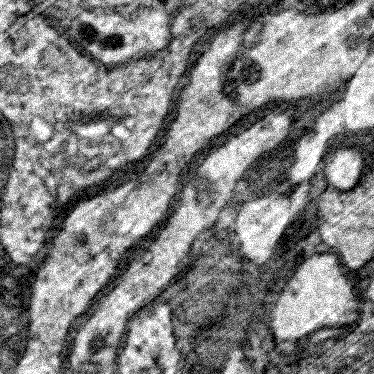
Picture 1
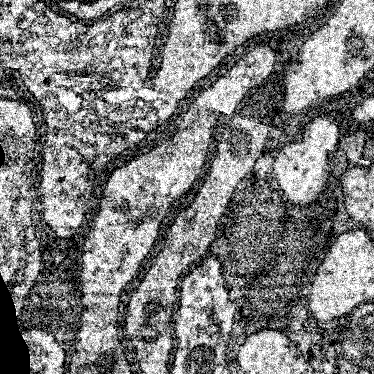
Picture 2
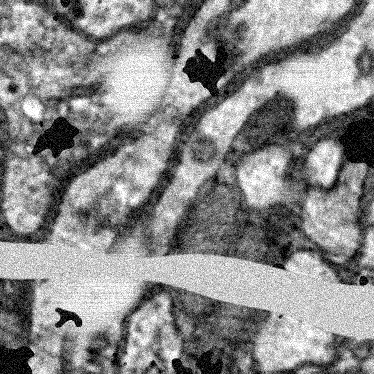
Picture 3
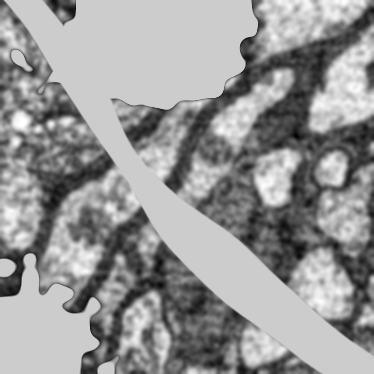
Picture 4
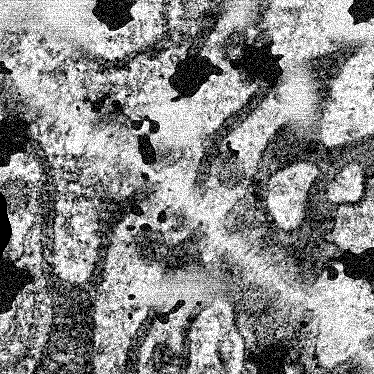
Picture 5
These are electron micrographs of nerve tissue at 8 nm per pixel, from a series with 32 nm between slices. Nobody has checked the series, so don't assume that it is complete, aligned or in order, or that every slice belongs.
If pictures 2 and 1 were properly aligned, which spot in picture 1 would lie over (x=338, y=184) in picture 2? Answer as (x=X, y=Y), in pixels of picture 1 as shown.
(x=314, y=205)

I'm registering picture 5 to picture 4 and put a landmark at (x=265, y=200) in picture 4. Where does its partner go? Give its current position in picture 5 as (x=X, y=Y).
(x=280, y=224)

